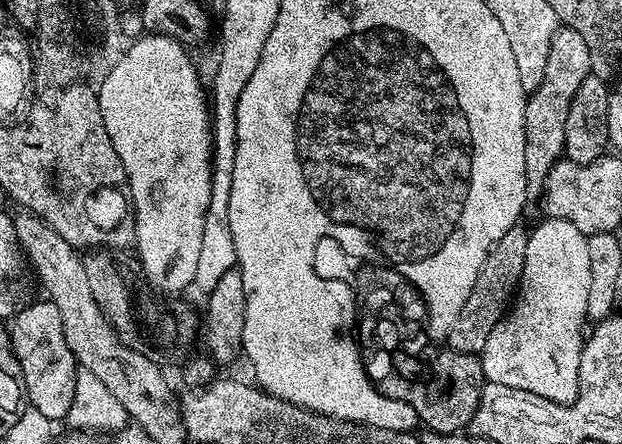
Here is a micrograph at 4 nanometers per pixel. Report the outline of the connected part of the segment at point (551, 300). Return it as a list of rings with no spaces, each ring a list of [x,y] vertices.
[[[544,218],[544,221],[536,229],[533,227],[529,231],[528,241],[526,242],[526,266],[522,270],[518,295],[515,297],[514,303],[509,307],[504,319],[498,322],[498,326],[494,326],[494,330],[490,334],[490,339],[486,342],[484,351],[480,356],[485,381],[489,384],[497,384],[498,386],[514,386],[514,390],[526,390],[530,394],[538,394],[555,404],[571,405],[576,400],[576,394],[579,388],[580,349],[586,339],[586,328],[584,332],[584,324],[586,325],[586,321],[588,320],[588,315],[586,314],[586,298],[589,291],[590,253],[588,251],[588,237],[585,236],[582,230],[578,230],[578,226],[574,226],[574,222]]]

